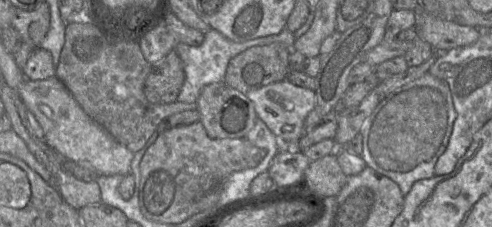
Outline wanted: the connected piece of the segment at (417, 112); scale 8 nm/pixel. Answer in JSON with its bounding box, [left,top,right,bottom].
[360,72,456,196]

